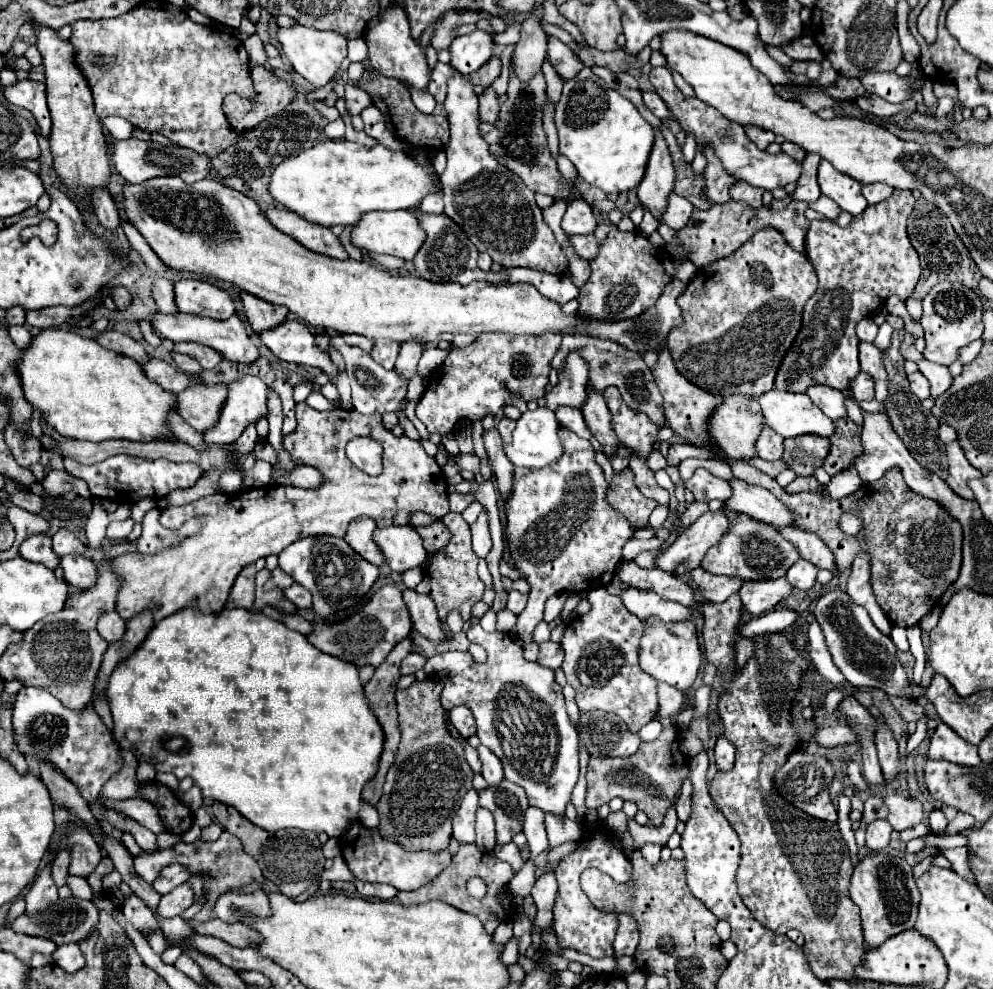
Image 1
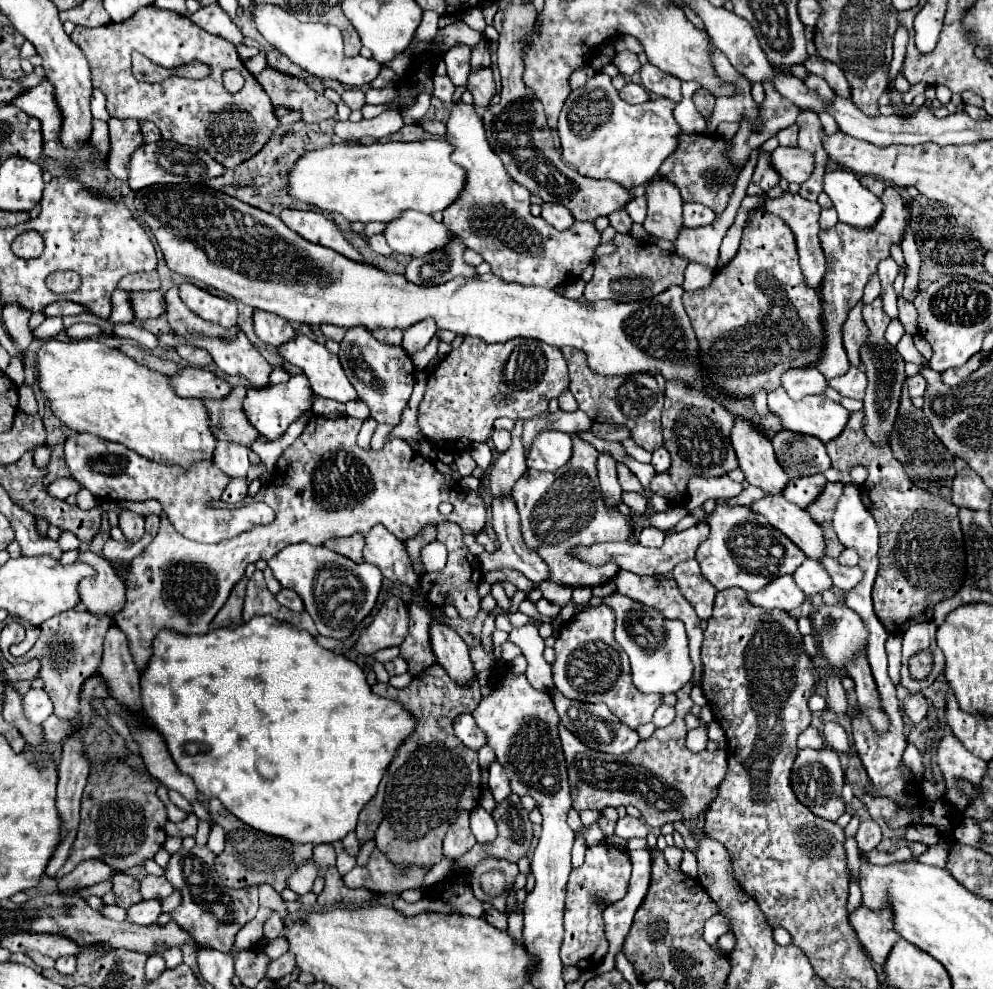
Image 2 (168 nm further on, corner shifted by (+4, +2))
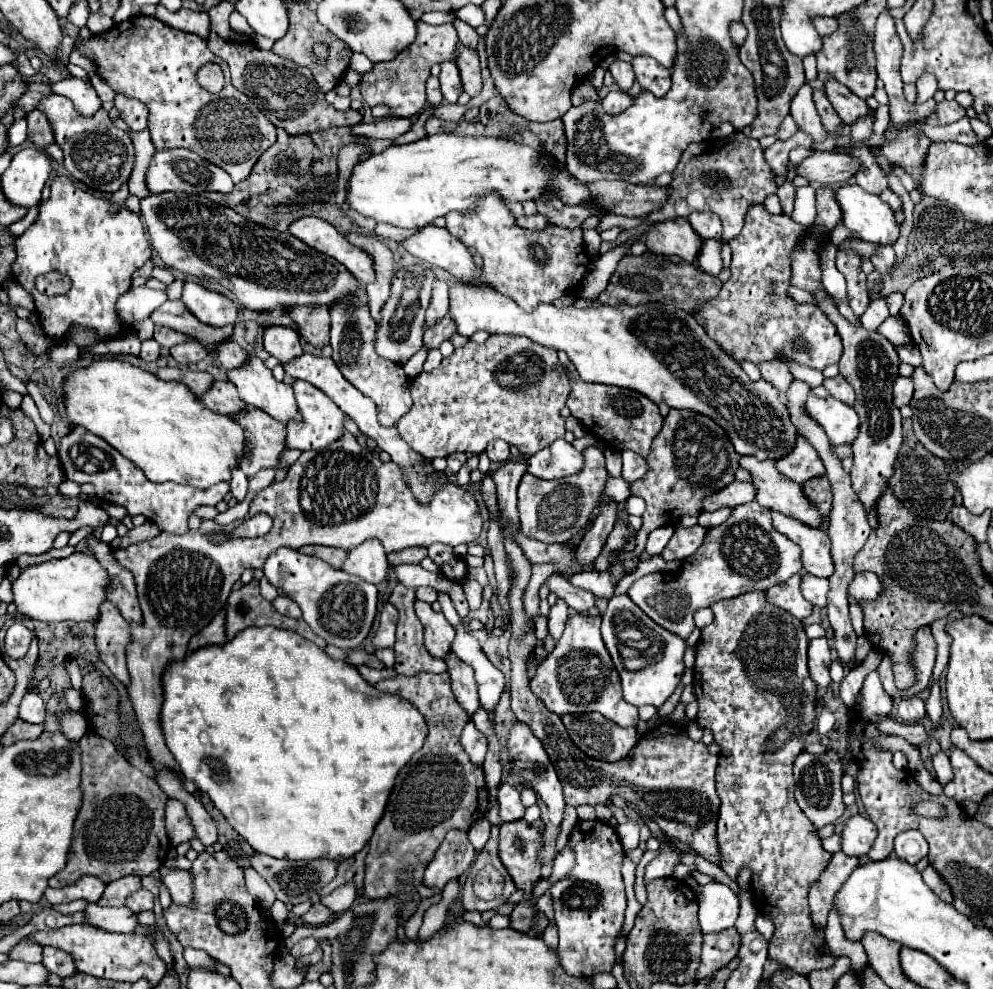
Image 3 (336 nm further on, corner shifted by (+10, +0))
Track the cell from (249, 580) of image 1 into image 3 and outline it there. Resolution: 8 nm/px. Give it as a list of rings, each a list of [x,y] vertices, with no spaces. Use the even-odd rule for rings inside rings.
[[[225,608],[211,620],[211,624],[207,628],[203,628],[197,636],[191,638],[189,642],[189,652],[207,646],[207,644],[225,644],[227,636],[225,636]]]

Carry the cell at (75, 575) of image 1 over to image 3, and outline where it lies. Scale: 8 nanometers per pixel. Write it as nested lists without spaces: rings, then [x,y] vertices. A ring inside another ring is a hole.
[[[103,600],[95,622],[95,646],[101,662],[111,674],[129,686],[129,672],[125,666],[125,646],[129,644],[129,624],[111,600]]]

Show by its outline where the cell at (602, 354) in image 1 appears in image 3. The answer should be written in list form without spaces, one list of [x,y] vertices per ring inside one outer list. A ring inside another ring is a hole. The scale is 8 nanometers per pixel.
[[[575,370],[569,372],[569,380],[571,380],[571,396],[567,400],[567,408],[583,424],[583,428],[591,436],[603,440],[613,450],[633,450],[639,456],[647,458],[651,442],[663,426],[663,416],[659,414],[657,404],[653,404],[647,396],[641,396],[639,392],[633,392],[629,388],[583,382]]]

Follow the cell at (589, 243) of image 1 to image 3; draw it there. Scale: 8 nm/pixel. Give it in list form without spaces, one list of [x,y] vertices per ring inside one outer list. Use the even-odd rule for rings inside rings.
[[[497,192],[477,200],[477,212],[449,212],[447,230],[465,246],[475,246],[483,258],[483,276],[489,286],[509,296],[523,310],[531,312],[541,302],[555,302],[559,296],[577,290],[577,284],[589,268],[589,256],[583,244],[583,228],[561,228],[559,236],[549,230],[533,232],[517,226],[515,216]]]

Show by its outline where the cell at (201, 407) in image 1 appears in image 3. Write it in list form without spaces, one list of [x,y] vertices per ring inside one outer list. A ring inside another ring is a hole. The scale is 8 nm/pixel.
[[[247,406],[245,412],[231,416],[245,430],[245,456],[241,456],[239,466],[247,478],[261,468],[271,468],[279,464],[279,456],[285,450],[285,424],[273,420],[259,408]]]

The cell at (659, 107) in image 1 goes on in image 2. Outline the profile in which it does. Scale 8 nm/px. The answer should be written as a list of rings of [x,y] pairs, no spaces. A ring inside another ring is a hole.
[[[629,82],[629,84],[619,92],[619,96],[621,96],[625,102],[629,102],[629,104],[643,104],[643,102],[649,100],[647,90],[643,90],[643,86],[633,84],[633,82]]]

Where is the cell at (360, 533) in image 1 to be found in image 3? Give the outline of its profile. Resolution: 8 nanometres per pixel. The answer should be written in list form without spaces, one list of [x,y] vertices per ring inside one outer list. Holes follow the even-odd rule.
[[[303,546],[301,552],[309,554],[309,556],[317,556],[321,560],[325,560],[327,564],[331,564],[333,568],[341,568],[341,564],[345,562],[345,556],[347,556],[347,552],[343,548],[329,548],[329,546]]]

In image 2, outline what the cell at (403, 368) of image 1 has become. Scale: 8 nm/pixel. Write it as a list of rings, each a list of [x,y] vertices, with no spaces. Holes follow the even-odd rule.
[[[425,318],[425,320],[421,320],[415,326],[405,330],[401,346],[407,350],[407,354],[413,354],[415,350],[421,350],[423,346],[427,346],[429,340],[435,336],[435,332],[437,332],[435,320],[433,318]]]

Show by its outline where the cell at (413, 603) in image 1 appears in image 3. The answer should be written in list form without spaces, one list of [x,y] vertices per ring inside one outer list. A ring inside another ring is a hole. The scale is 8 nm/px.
[[[447,652],[443,660],[445,660],[447,672],[451,676],[451,688],[453,688],[455,700],[469,712],[469,716],[473,716],[473,712],[479,706],[477,682],[473,676],[473,668],[469,664],[465,664],[463,660],[459,660],[453,652]]]

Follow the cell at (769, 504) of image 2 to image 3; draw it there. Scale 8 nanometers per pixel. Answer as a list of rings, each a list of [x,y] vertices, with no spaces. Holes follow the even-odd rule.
[[[771,512],[773,526],[801,548],[801,562],[805,572],[829,578],[833,574],[833,560],[829,554],[829,536],[819,528],[809,528],[781,512]]]

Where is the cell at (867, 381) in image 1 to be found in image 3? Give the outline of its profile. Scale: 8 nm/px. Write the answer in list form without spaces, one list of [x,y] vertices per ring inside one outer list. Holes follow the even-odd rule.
[[[841,374],[835,376],[835,378],[825,378],[823,386],[829,390],[829,394],[831,394],[833,398],[837,398],[837,400],[841,400],[841,402],[853,406],[853,402],[855,402],[853,386],[851,386],[851,384],[841,376]]]

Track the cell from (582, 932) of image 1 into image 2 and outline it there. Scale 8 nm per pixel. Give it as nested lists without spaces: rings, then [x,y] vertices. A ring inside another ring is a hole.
[[[603,843],[587,848],[585,864],[571,870],[565,898],[565,938],[561,946],[561,962],[579,970],[595,968],[607,954],[603,910],[625,896],[631,878],[631,862],[625,850]]]

